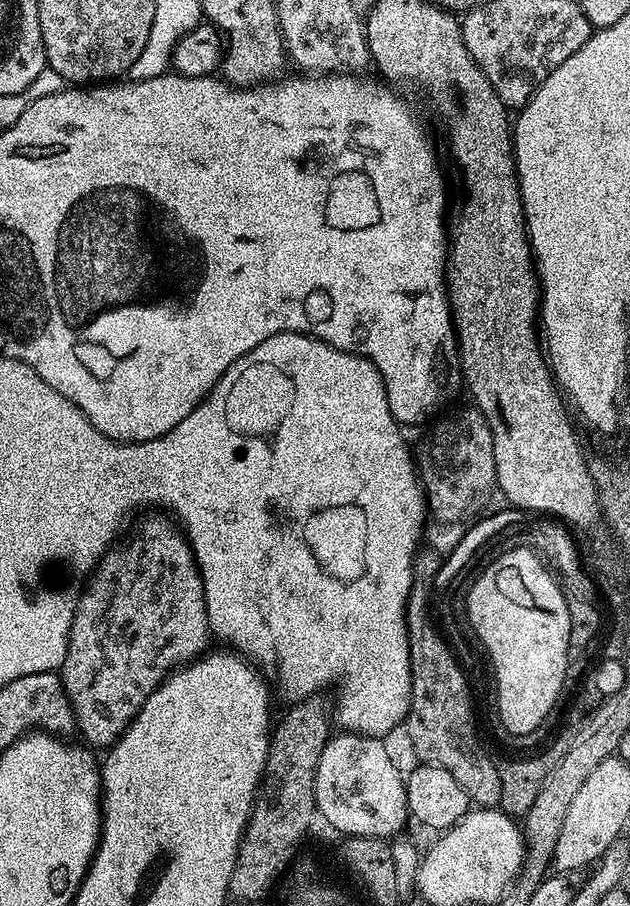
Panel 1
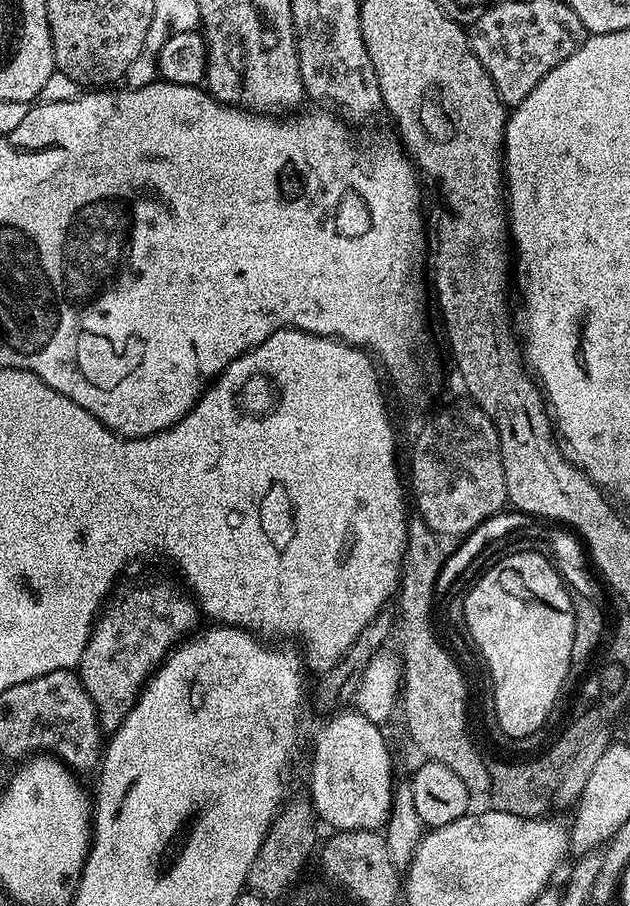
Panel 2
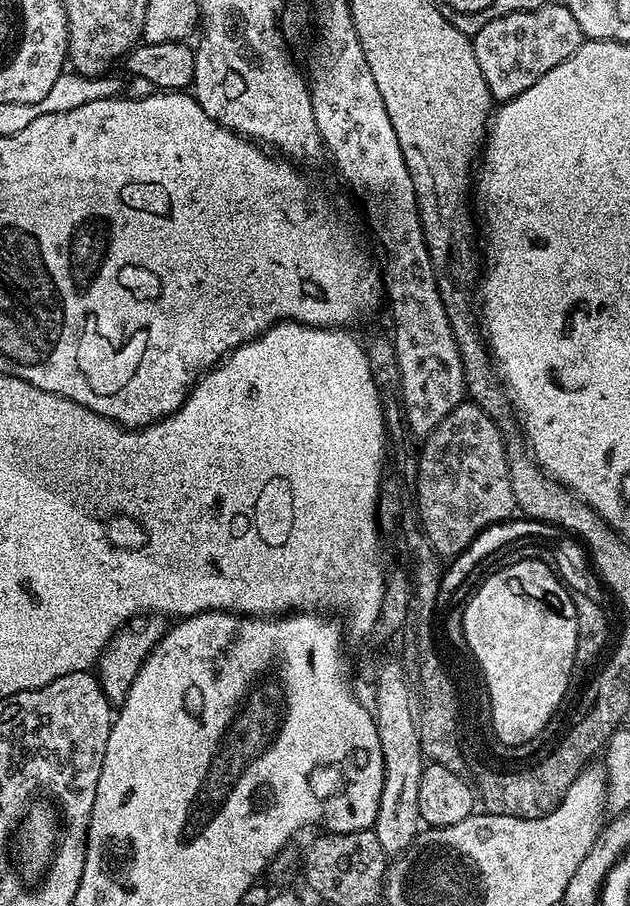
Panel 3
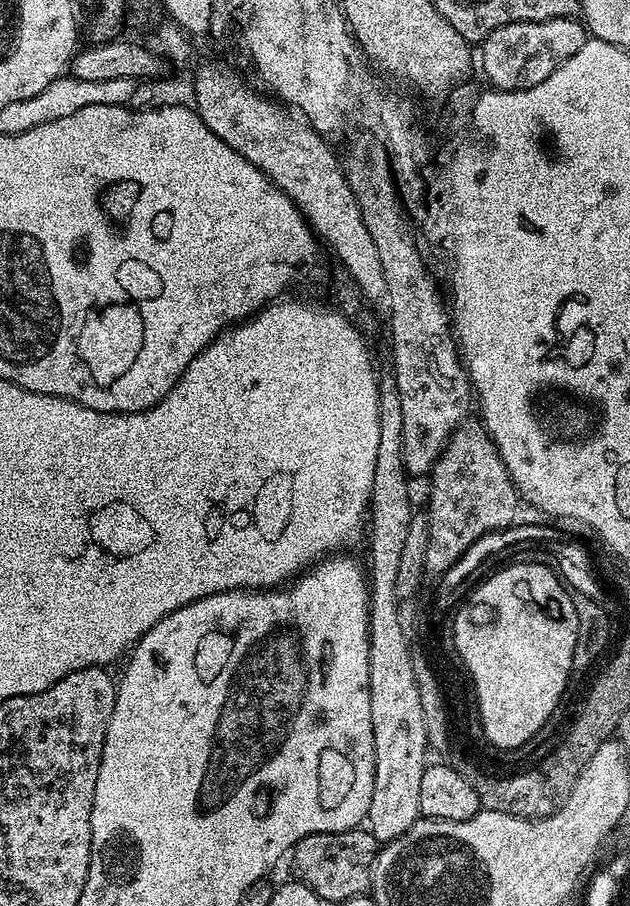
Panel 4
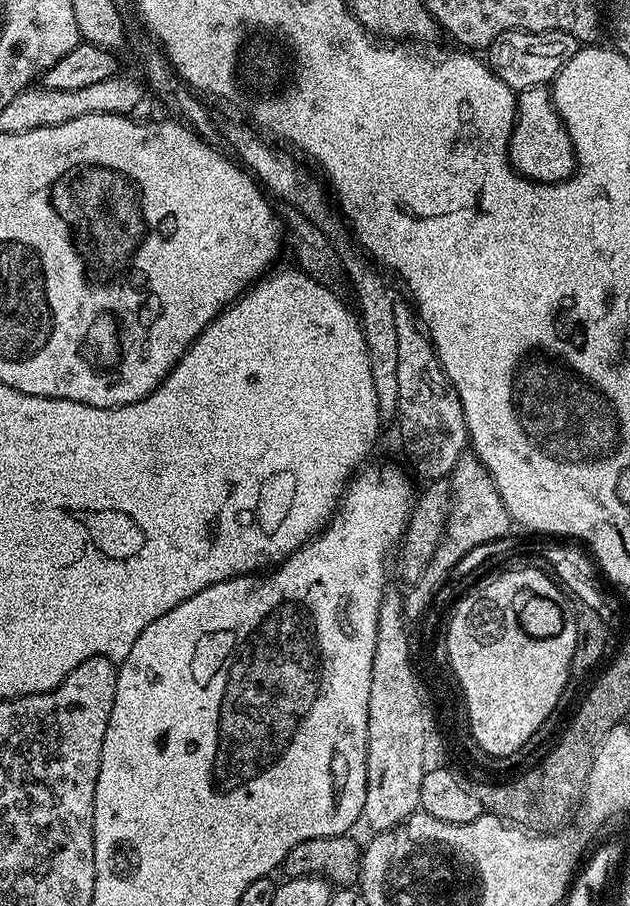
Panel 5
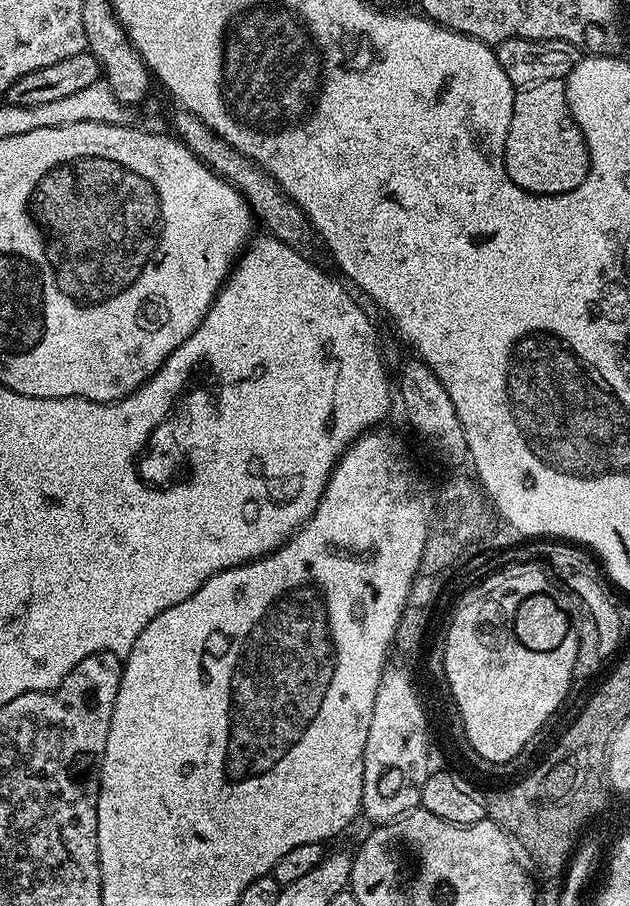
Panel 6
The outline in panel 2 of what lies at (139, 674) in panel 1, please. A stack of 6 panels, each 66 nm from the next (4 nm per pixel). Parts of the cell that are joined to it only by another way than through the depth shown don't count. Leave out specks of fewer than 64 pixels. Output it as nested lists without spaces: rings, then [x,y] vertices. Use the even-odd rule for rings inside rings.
[[[172,584],[128,588],[96,617],[92,637],[78,665],[78,675],[86,694],[90,694],[94,702],[98,722],[105,733],[120,729],[149,676],[163,664],[177,644],[197,631],[196,623],[202,620],[202,613],[195,599],[180,588]]]

